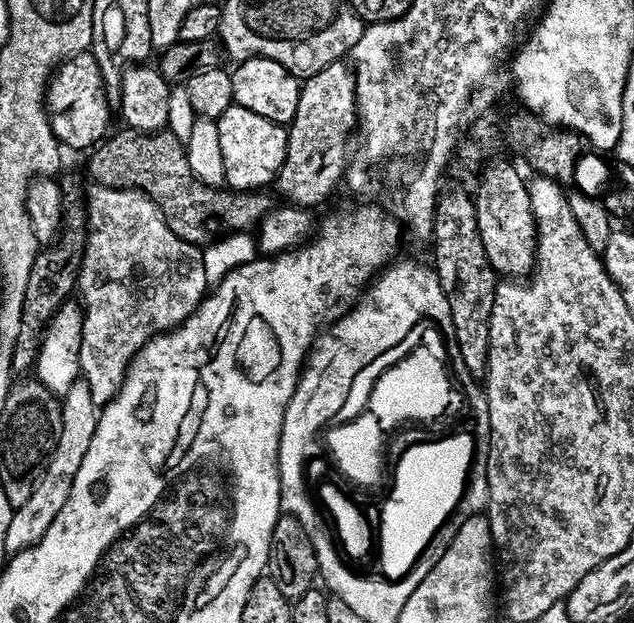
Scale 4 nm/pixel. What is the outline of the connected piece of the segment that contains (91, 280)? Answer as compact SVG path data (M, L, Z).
M90 184L85 194L85 210L89 216L89 230L76 287L83 306L83 335L79 343L80 380L91 387L91 399L99 407L104 407L121 389L125 373L137 352L152 337L164 335L182 325L206 297L211 283L203 267L202 250L190 241L179 239L179 235L167 227L156 203L145 193L137 189Z

